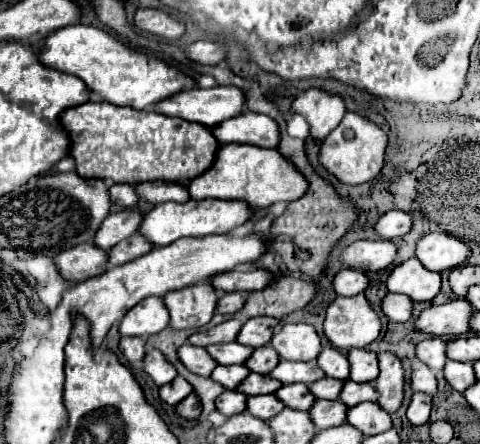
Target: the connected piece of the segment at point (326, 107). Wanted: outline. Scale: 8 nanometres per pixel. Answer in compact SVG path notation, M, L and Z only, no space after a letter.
M308 88L294 100L292 110L308 118L310 134L314 138L324 140L344 118L346 104L340 94L328 94L320 88Z

